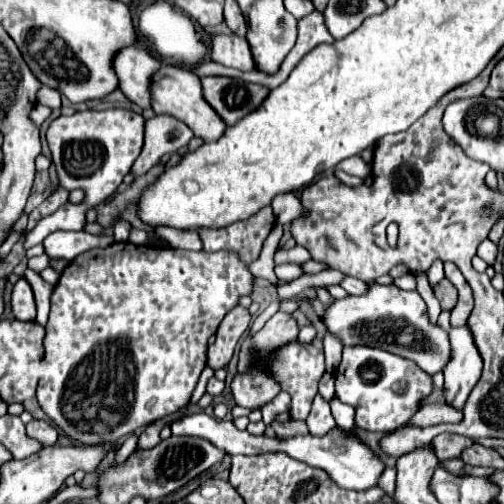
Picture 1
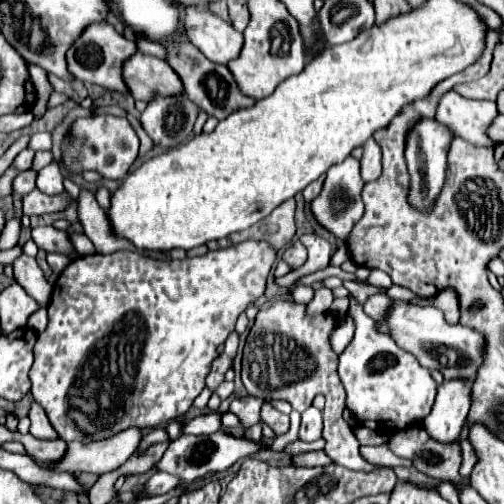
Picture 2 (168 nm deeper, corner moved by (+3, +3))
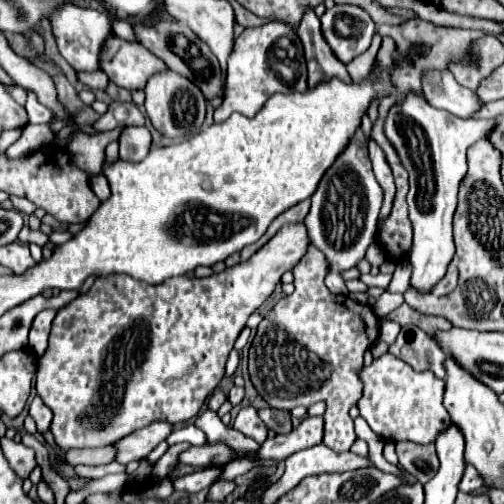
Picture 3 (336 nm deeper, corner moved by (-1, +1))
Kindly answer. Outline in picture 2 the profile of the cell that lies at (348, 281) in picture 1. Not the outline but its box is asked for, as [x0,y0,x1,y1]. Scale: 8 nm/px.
[363,294,388,323]

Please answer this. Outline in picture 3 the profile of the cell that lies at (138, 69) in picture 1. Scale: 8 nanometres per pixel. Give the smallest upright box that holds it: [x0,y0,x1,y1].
[48,5,112,71]

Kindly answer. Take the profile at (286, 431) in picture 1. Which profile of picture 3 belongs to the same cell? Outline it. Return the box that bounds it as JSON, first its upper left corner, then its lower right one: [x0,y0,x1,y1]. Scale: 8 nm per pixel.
[258,409,292,433]

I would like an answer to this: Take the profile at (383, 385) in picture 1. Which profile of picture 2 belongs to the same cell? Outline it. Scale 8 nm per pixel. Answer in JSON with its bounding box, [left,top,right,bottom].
[338,295,436,433]

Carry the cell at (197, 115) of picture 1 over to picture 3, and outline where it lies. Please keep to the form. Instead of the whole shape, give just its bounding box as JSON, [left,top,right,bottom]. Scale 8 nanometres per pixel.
[100,35,166,91]

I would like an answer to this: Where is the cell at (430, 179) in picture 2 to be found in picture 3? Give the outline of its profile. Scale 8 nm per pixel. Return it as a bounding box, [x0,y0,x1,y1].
[384,93,492,293]

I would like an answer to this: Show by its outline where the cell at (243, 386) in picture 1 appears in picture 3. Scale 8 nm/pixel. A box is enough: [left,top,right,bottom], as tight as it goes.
[234,407,268,443]

